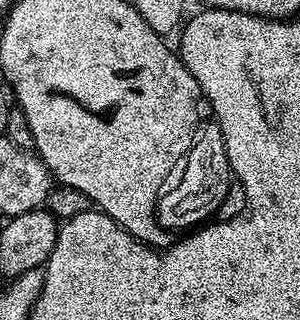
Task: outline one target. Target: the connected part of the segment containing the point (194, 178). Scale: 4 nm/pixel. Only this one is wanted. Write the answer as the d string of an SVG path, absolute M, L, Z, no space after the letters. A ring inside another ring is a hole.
M209 123L206 129L204 126L198 132L193 146L185 155L180 173L181 178L178 179L177 186L174 189L166 188L158 197L155 221L158 226L162 225L165 229L189 231L208 222L220 210L222 203L225 202L225 196L229 194L231 170L223 143L223 135L216 123Z

